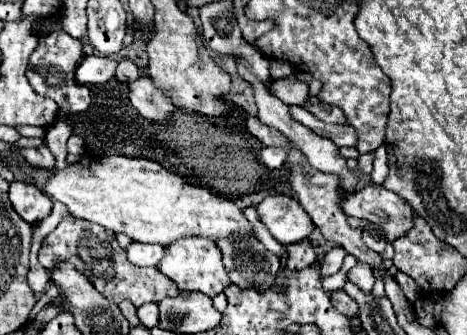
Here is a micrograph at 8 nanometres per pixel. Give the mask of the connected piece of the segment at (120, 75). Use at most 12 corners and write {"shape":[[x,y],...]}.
{"shape":[[132,60],[118,64],[116,78],[132,82],[140,76],[140,70]]}

